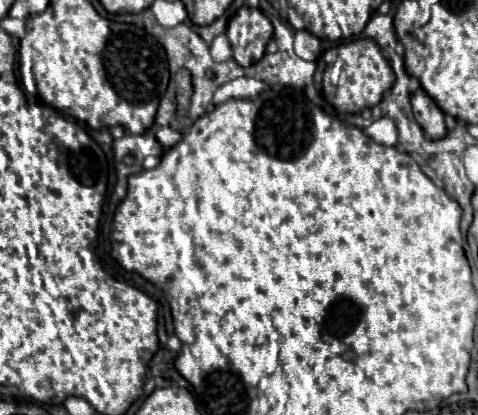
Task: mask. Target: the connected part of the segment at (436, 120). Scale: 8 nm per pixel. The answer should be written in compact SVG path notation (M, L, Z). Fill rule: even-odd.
M418 90L412 94L412 110L414 118L420 124L426 140L440 140L446 136L446 124L442 110L432 102L430 96L426 96L424 90Z

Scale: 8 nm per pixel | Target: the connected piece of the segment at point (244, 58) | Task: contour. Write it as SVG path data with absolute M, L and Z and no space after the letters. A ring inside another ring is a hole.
M242 6L236 16L230 20L226 36L234 50L234 60L240 66L250 66L258 62L264 52L266 44L272 38L274 28L267 16L260 9Z

